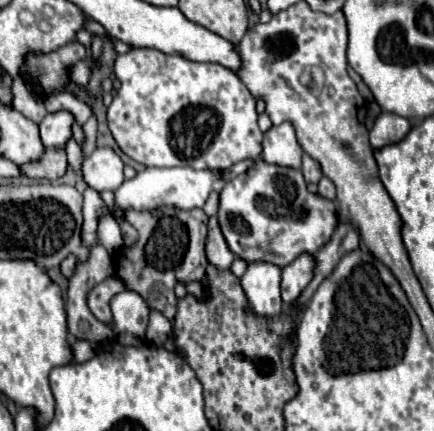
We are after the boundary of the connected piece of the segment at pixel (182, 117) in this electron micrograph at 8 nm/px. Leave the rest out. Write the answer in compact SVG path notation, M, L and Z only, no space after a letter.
M132 48L116 58L114 74L122 86L108 106L108 126L118 146L136 162L160 168L190 166L204 170L230 168L240 160L260 160L264 134L258 128L256 100L232 70L212 62L184 60L152 48Z

